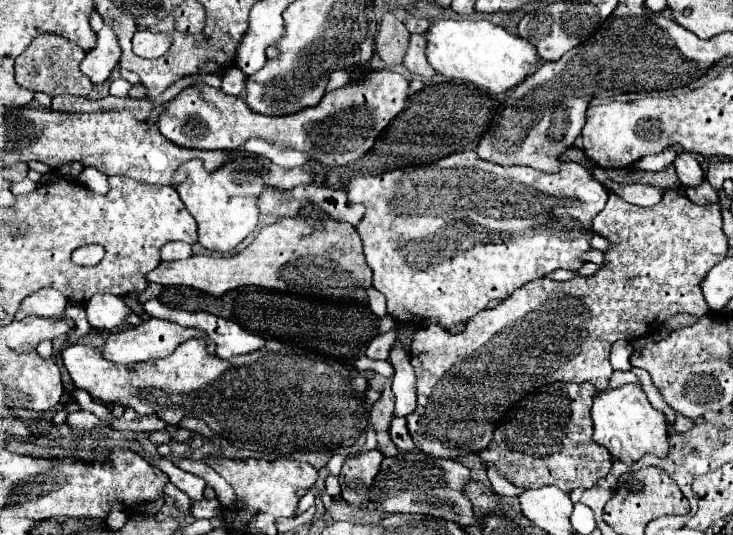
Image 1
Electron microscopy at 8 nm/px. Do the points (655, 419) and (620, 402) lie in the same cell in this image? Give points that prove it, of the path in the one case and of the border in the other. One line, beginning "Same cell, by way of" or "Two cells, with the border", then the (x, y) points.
Same cell, by way of (637, 416)

